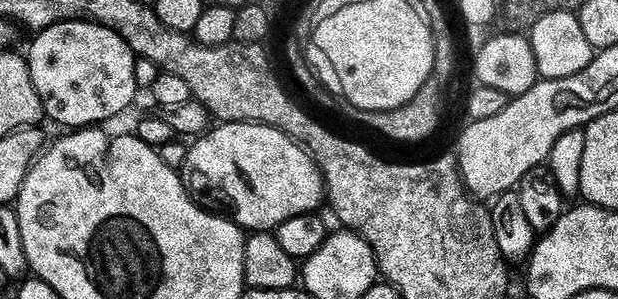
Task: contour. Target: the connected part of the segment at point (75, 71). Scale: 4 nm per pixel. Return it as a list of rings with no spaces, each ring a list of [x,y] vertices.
[[[86,18],[58,20],[57,24],[41,32],[31,51],[27,53],[31,62],[32,75],[37,82],[44,104],[44,112],[65,129],[92,128],[101,125],[107,119],[130,110],[141,91],[139,59],[131,58],[131,85],[115,85],[103,69],[91,69],[87,61],[87,33],[91,29],[100,29],[102,24]]]

